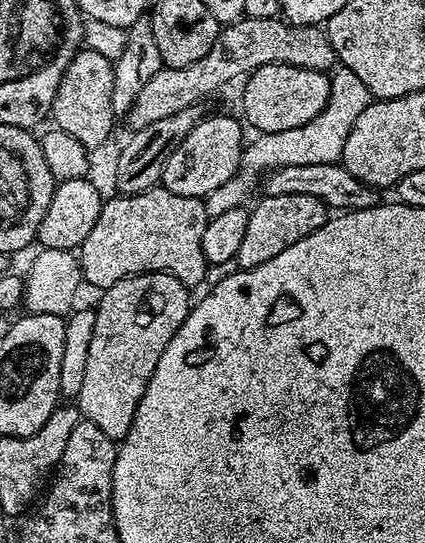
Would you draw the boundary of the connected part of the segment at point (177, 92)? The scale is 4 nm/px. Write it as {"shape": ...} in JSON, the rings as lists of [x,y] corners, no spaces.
{"shape":[[[282,18],[235,20],[219,31],[216,42],[212,42],[212,50],[208,50],[204,58],[192,62],[192,66],[164,66],[152,74],[152,78],[144,82],[144,90],[140,90],[134,105],[124,113],[124,120],[130,130],[152,126],[152,122],[160,122],[160,118],[169,118],[171,114],[180,114],[180,110],[201,105],[201,100],[208,99],[213,92],[232,83],[237,76],[245,78],[260,66],[269,64],[287,64],[304,70],[329,73],[335,67],[336,57],[325,31],[313,24],[291,24]]]}

